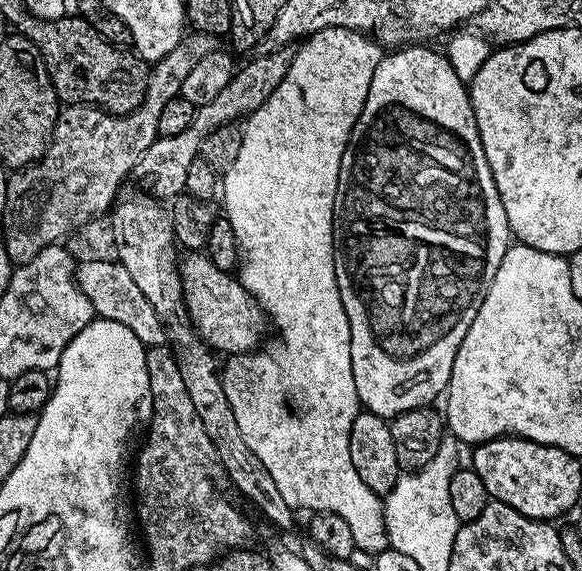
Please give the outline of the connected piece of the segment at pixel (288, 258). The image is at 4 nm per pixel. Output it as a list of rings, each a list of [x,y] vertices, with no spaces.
[[[331,27],[330,29],[324,29],[318,33],[314,33],[312,37],[308,38],[299,48],[294,52],[293,62],[291,67],[287,71],[287,75],[283,79],[283,83],[279,83],[279,87],[275,87],[275,91],[267,99],[267,103],[263,103],[263,107],[259,107],[254,113],[249,114],[247,120],[244,122],[241,129],[241,146],[239,147],[239,155],[235,159],[235,163],[231,163],[231,167],[224,170],[223,173],[223,191],[225,187],[225,209],[223,205],[223,215],[231,223],[231,227],[235,227],[235,235],[237,236],[237,244],[239,246],[239,280],[242,287],[246,289],[249,294],[254,297],[256,301],[261,303],[262,309],[266,314],[271,315],[271,321],[277,324],[277,329],[281,332],[282,345],[274,347],[270,353],[261,353],[262,351],[254,351],[248,355],[241,355],[236,358],[237,366],[229,365],[220,370],[219,376],[223,389],[226,392],[227,400],[231,403],[231,410],[235,413],[236,422],[239,423],[240,434],[243,435],[244,442],[251,447],[252,454],[256,456],[263,463],[264,467],[267,467],[268,474],[275,481],[275,485],[279,487],[279,492],[283,495],[283,498],[294,510],[300,511],[300,509],[309,509],[310,514],[314,513],[334,513],[339,515],[339,519],[347,522],[347,527],[351,527],[351,536],[355,539],[358,550],[363,554],[369,553],[369,555],[376,555],[383,552],[384,549],[389,548],[389,536],[385,530],[385,510],[383,508],[383,501],[378,494],[371,491],[371,487],[367,487],[367,483],[363,483],[363,479],[359,479],[359,471],[355,471],[355,463],[351,463],[351,427],[355,423],[358,413],[362,412],[363,406],[361,404],[361,398],[355,391],[355,375],[353,374],[353,327],[351,322],[347,319],[347,311],[345,310],[345,299],[339,295],[339,283],[337,282],[337,258],[335,256],[335,210],[337,208],[337,184],[339,183],[339,171],[341,170],[341,162],[345,160],[345,149],[351,143],[353,136],[353,128],[355,123],[361,119],[361,112],[363,107],[369,103],[369,92],[371,91],[371,75],[377,73],[378,67],[383,64],[383,49],[378,45],[376,41],[370,39],[366,34],[356,33],[350,29],[344,29],[343,27]]]

